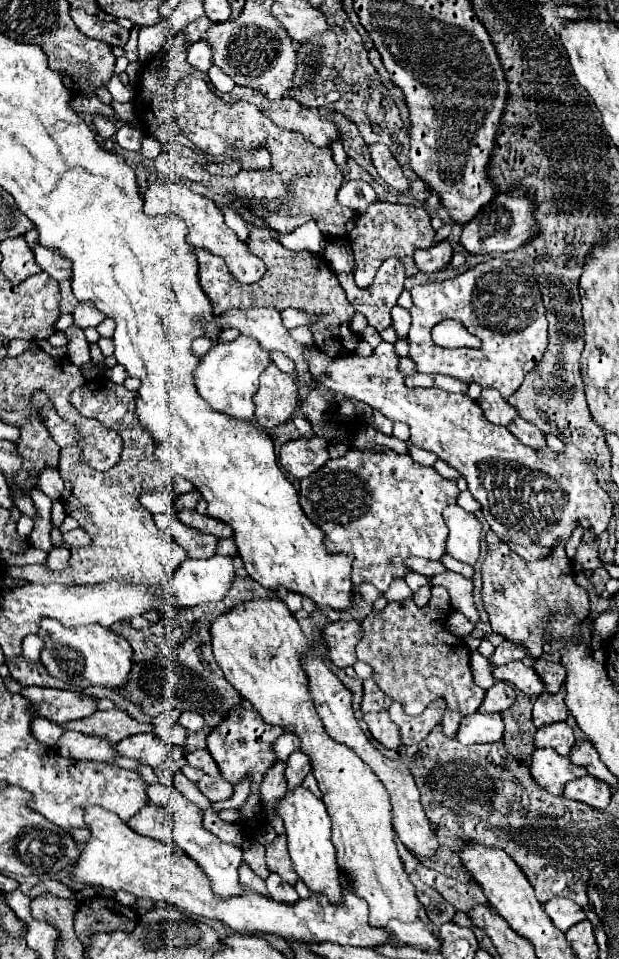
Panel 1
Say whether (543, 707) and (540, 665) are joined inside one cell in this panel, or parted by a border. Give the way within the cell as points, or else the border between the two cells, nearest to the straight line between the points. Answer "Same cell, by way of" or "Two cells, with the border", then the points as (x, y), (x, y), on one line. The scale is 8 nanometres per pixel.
Two cells, with the border (543, 693), (546, 693), (547, 695), (557, 694), (559, 692), (559, 689), (563, 685)

